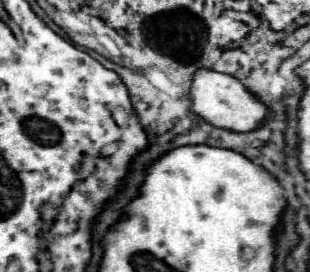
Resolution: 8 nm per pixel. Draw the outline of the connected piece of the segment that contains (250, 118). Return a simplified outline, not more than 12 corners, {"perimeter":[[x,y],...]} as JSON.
{"perimeter":[[193,74],[193,114],[233,132],[255,130],[267,108],[237,78]]}

